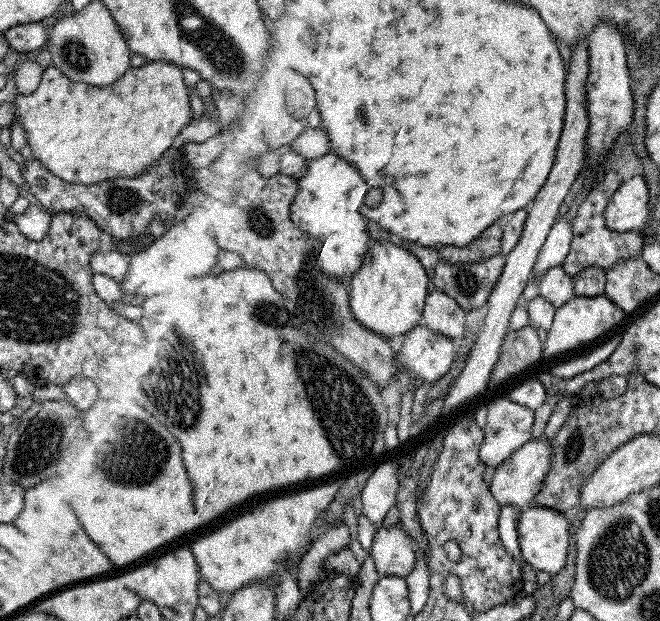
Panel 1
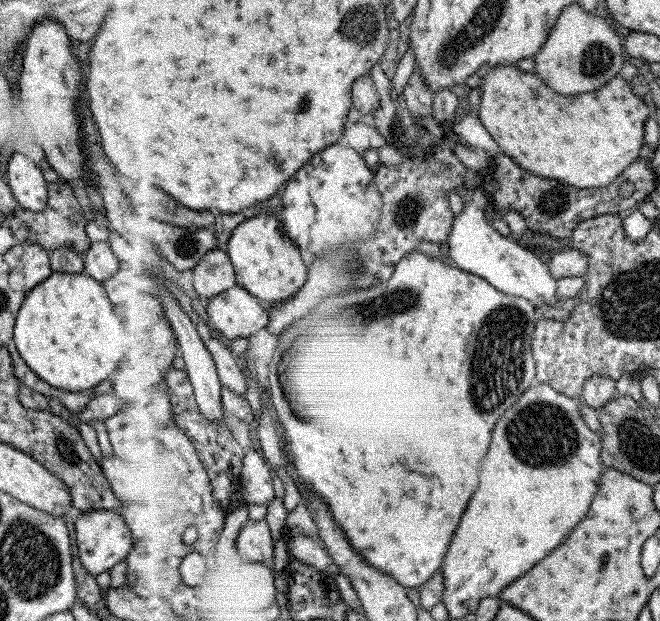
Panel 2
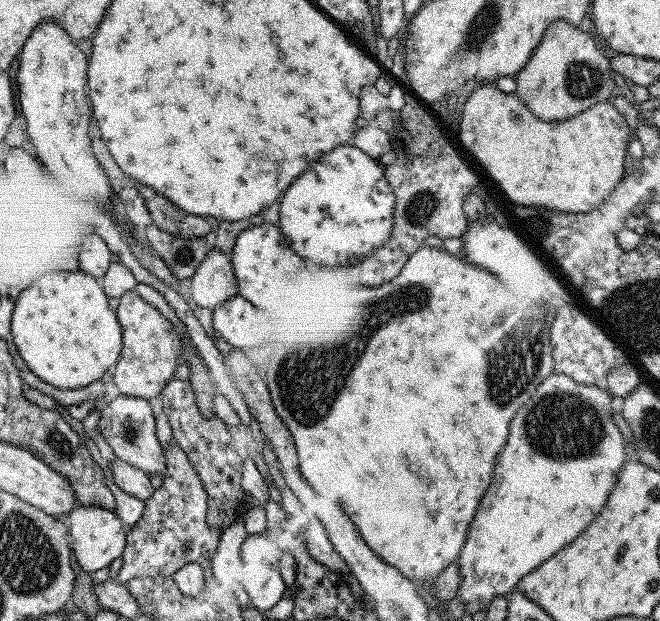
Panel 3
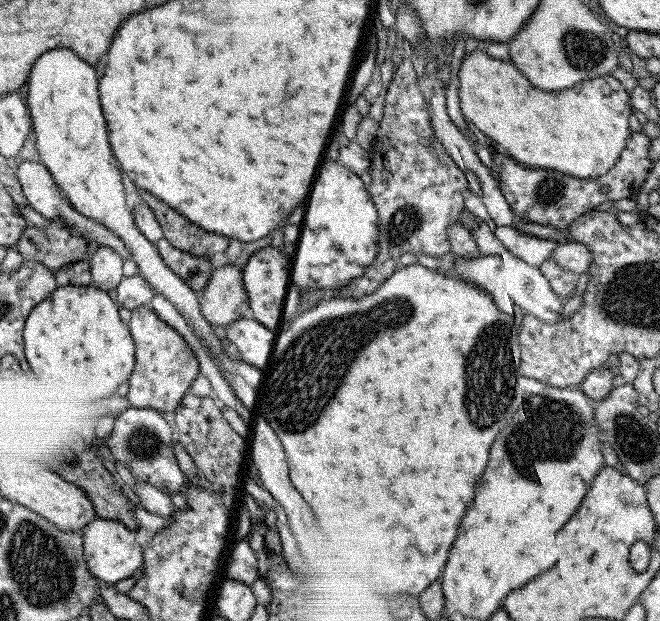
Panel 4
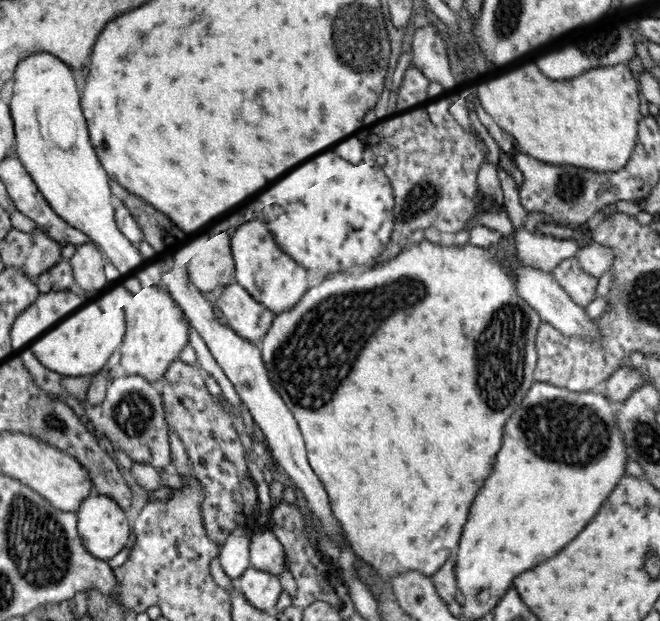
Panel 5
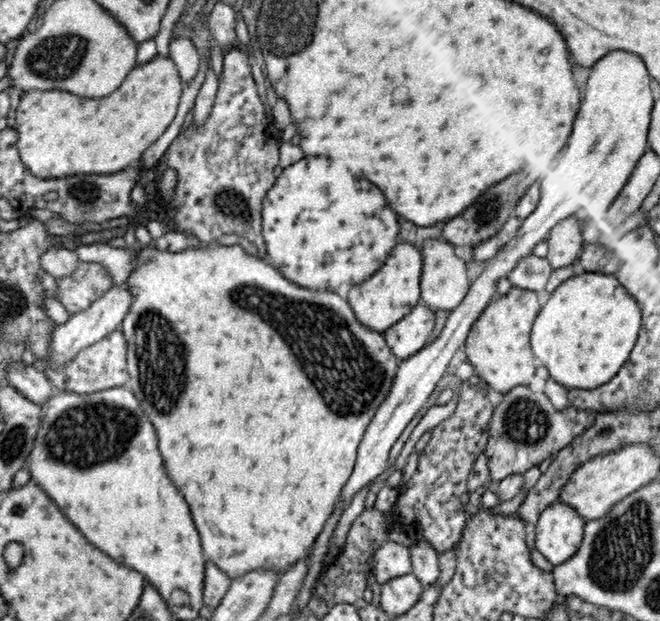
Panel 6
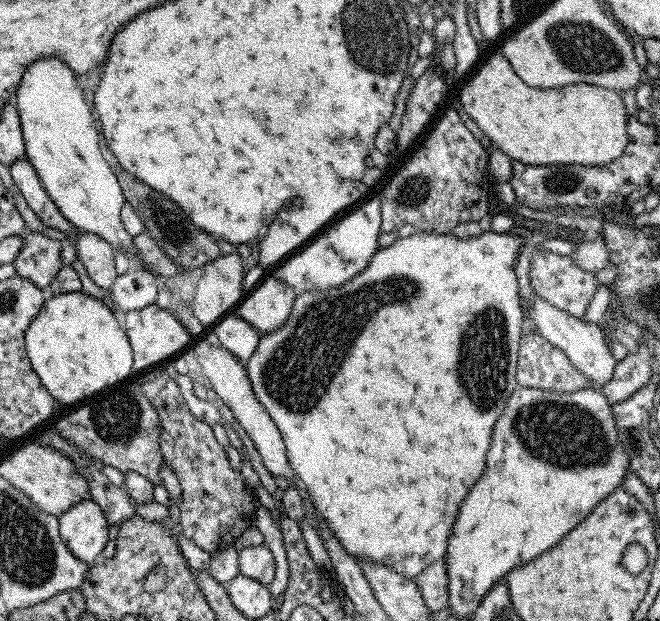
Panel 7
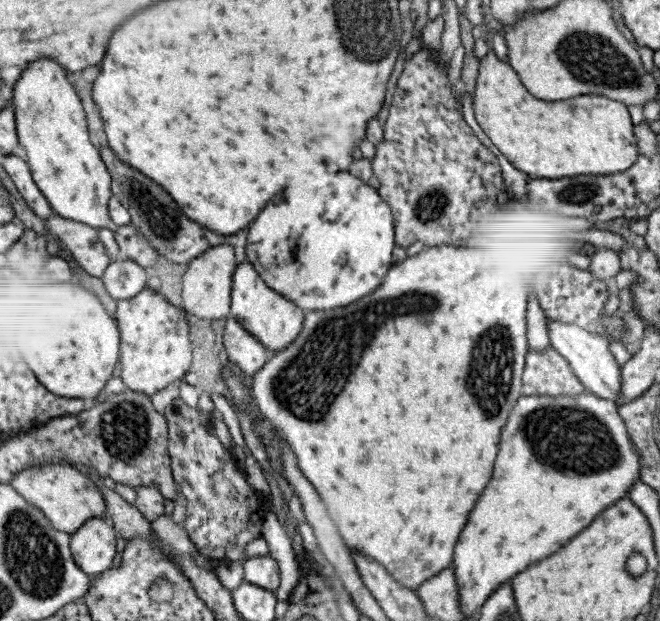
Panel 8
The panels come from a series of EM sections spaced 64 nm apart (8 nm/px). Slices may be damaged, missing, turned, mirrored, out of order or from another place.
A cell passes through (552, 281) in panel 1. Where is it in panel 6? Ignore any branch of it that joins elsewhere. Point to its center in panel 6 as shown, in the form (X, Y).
(565, 241)

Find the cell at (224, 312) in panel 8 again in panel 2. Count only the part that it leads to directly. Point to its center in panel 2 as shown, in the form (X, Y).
(213, 274)

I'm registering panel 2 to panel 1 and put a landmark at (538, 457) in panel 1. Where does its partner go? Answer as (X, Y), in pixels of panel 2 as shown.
(105, 462)

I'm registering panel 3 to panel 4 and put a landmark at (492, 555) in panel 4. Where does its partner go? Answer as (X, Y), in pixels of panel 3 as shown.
(511, 532)

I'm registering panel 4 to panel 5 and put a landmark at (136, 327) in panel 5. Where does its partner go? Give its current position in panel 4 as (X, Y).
(147, 360)

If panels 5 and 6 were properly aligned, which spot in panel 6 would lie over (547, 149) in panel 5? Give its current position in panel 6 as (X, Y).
(108, 161)

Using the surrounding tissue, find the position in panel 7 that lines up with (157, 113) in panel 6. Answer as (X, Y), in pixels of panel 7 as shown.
(483, 103)

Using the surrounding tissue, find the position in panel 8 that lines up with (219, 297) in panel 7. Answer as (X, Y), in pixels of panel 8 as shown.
(210, 286)

